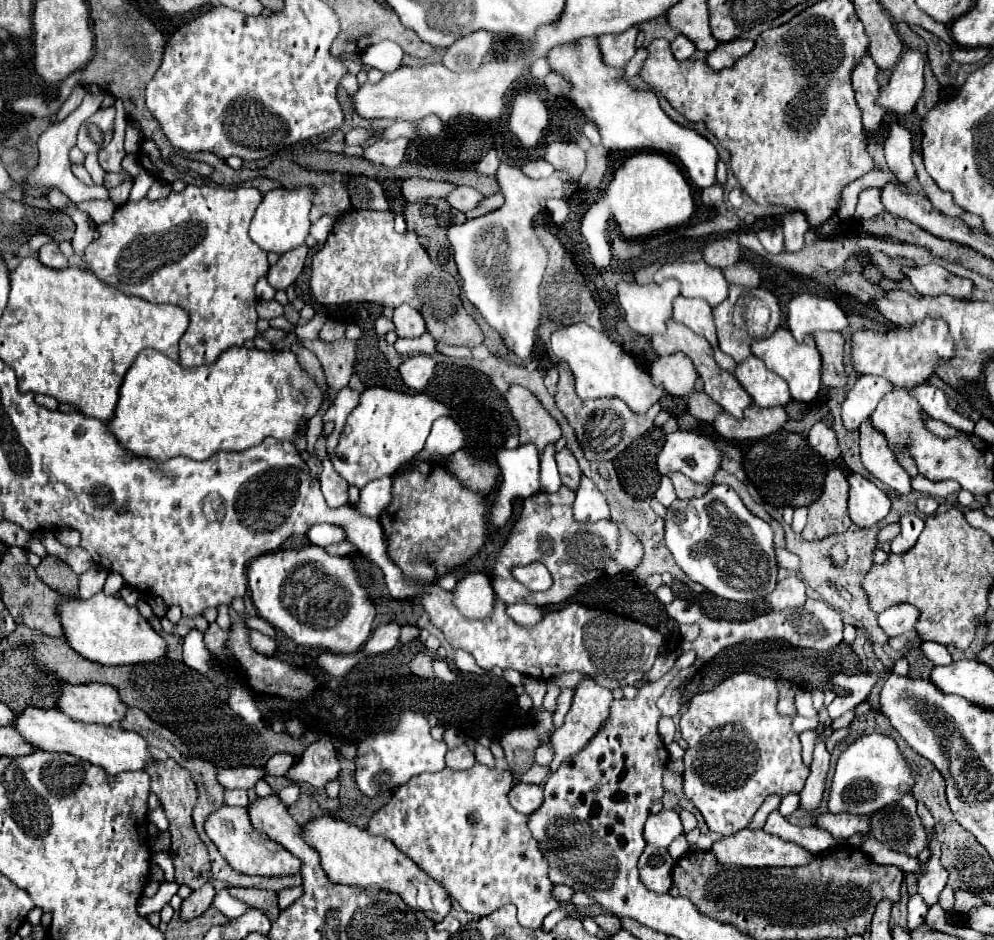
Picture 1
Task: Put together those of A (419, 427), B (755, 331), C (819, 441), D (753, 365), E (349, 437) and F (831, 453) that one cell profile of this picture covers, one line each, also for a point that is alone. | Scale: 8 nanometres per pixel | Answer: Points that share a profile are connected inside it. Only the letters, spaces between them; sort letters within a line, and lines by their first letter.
A E
B
C F
D

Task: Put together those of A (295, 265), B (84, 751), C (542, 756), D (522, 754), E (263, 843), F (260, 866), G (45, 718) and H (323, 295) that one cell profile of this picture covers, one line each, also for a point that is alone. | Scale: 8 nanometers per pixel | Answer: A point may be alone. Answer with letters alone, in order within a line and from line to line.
A
B G
C
D
E F
H

